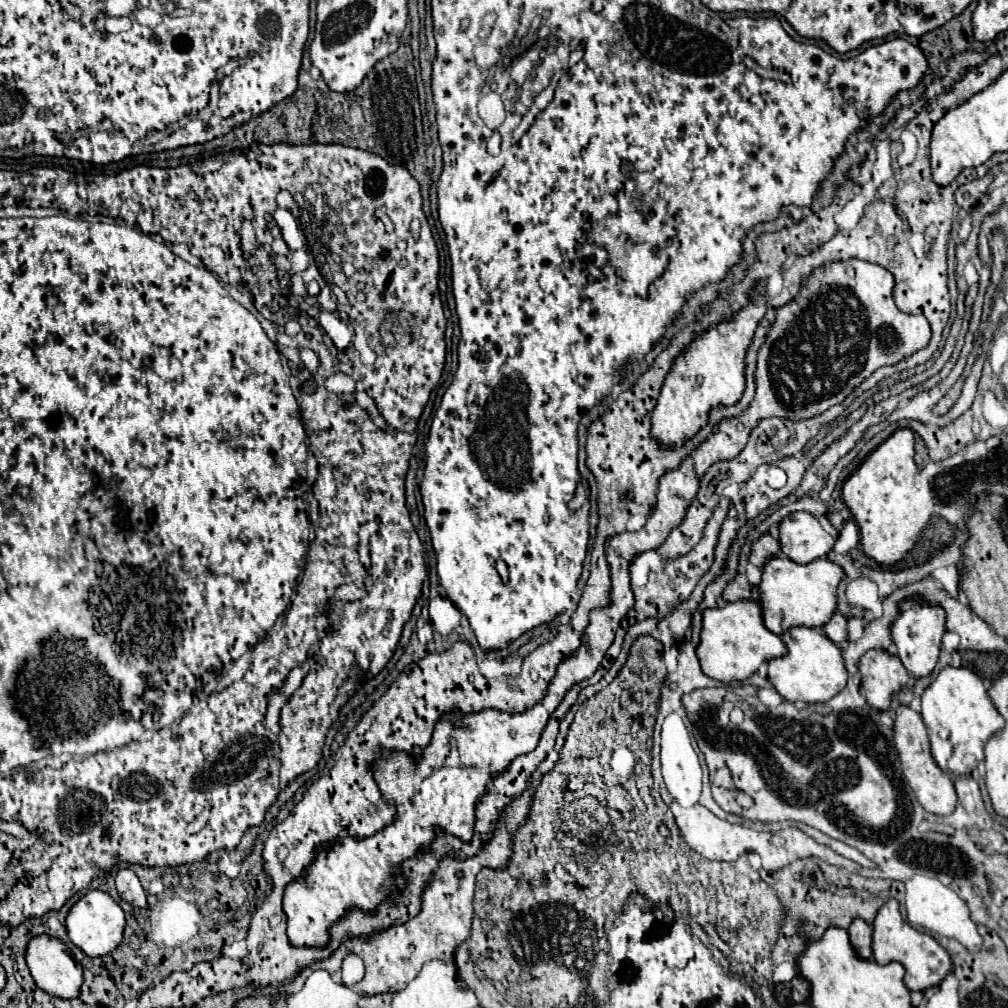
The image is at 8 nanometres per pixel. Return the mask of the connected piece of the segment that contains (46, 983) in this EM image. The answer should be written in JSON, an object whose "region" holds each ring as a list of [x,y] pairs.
{"region":[[[50,936],[32,938],[26,950],[26,962],[40,990],[62,1000],[80,996],[84,984],[82,970],[68,954],[68,946],[60,940]]]}

